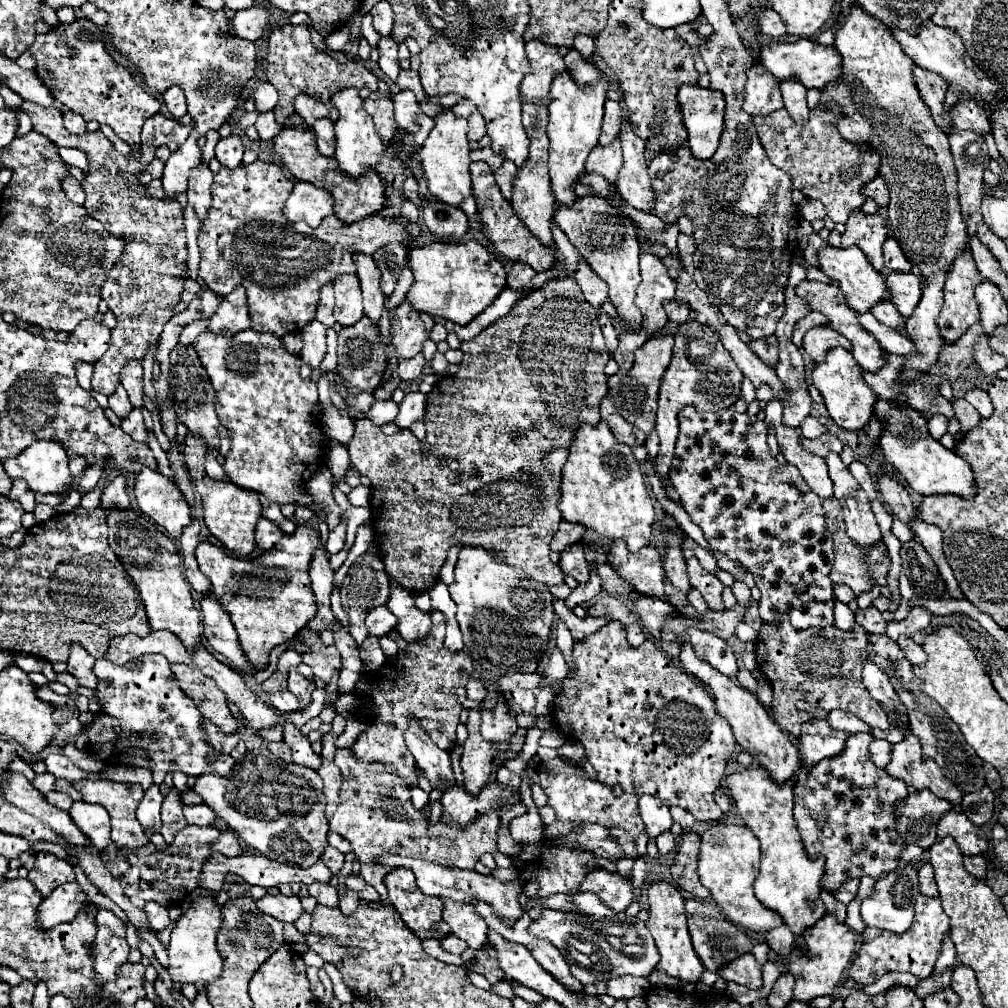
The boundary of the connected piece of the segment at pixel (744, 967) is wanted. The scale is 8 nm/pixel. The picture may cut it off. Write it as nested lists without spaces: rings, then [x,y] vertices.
[[[747,952],[745,956],[739,956],[737,960],[733,960],[729,964],[723,964],[717,974],[721,978],[725,978],[727,982],[737,982],[737,984],[743,984],[753,990],[761,988],[761,984],[763,984],[761,966],[757,964],[757,960],[751,952]]]

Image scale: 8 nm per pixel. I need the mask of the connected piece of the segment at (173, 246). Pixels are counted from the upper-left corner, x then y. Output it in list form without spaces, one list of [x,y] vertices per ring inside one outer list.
[[[23,102],[21,110],[29,114],[33,122],[33,130],[49,136],[57,148],[63,146],[79,148],[91,158],[87,182],[83,182],[83,190],[87,194],[85,208],[89,216],[99,220],[109,234],[125,240],[125,250],[121,260],[107,272],[107,278],[101,286],[101,298],[107,302],[109,310],[117,316],[119,324],[111,332],[109,350],[105,352],[103,358],[99,358],[93,364],[95,372],[91,378],[93,388],[109,396],[115,392],[119,384],[119,370],[131,358],[141,360],[145,350],[159,340],[161,328],[173,316],[171,308],[179,302],[179,294],[183,292],[183,282],[179,280],[187,276],[185,274],[187,244],[185,244],[181,206],[177,200],[157,200],[147,196],[145,186],[137,180],[135,174],[153,160],[157,146],[169,142],[181,144],[185,136],[189,136],[193,122],[179,124],[175,118],[155,114],[143,125],[143,140],[141,140],[143,158],[131,160],[129,156],[119,154],[101,130],[85,132],[81,136],[67,132],[61,120],[61,110],[55,110],[51,106],[43,108],[33,102]]]

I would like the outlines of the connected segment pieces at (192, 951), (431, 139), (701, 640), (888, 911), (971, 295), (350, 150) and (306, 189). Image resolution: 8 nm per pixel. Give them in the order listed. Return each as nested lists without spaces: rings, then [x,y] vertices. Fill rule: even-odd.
[[[203,896],[193,900],[189,910],[179,918],[175,930],[171,932],[171,942],[167,946],[167,954],[169,954],[167,972],[171,974],[171,980],[175,984],[185,984],[185,982],[195,984],[201,980],[209,984],[221,976],[223,960],[215,946],[219,928],[221,928],[221,908],[215,904],[215,900]]]
[[[445,110],[435,116],[435,128],[429,132],[425,144],[419,148],[419,158],[423,162],[423,170],[429,178],[429,192],[451,206],[461,206],[463,200],[471,198],[471,174],[469,174],[469,140],[467,140],[467,122],[463,118],[453,116],[451,110]]]
[[[689,628],[687,636],[689,636],[689,642],[693,644],[697,656],[707,660],[713,668],[717,668],[725,676],[729,676],[729,678],[737,676],[737,670],[739,670],[737,658],[725,640],[721,640],[715,634],[701,632],[697,628]]]
[[[901,866],[895,872],[877,878],[875,894],[865,898],[861,904],[861,918],[869,928],[889,930],[889,932],[905,932],[913,924],[913,900],[919,896],[917,870],[913,866]]]
[[[971,254],[955,258],[953,268],[945,280],[943,308],[937,316],[937,326],[947,344],[957,342],[969,326],[979,320],[979,306],[975,302],[975,286],[981,282],[981,274]]]
[[[345,88],[343,92],[333,94],[331,102],[339,110],[339,120],[335,122],[335,160],[341,168],[341,172],[357,178],[381,162],[385,146],[377,136],[377,130],[373,126],[371,116],[361,106],[363,100],[359,98],[357,88]]]
[[[297,182],[291,196],[285,202],[283,214],[291,222],[307,222],[311,228],[317,228],[321,220],[333,212],[333,196],[313,186],[311,182]]]

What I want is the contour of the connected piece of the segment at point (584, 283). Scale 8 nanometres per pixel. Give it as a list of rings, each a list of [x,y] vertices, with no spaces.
[[[579,260],[579,268],[575,270],[573,276],[575,276],[575,280],[579,282],[579,286],[583,290],[585,300],[589,300],[595,308],[599,308],[607,300],[607,294],[605,294],[607,292],[607,284],[603,282],[603,286],[601,286],[601,278],[597,274],[593,274],[583,260]]]

